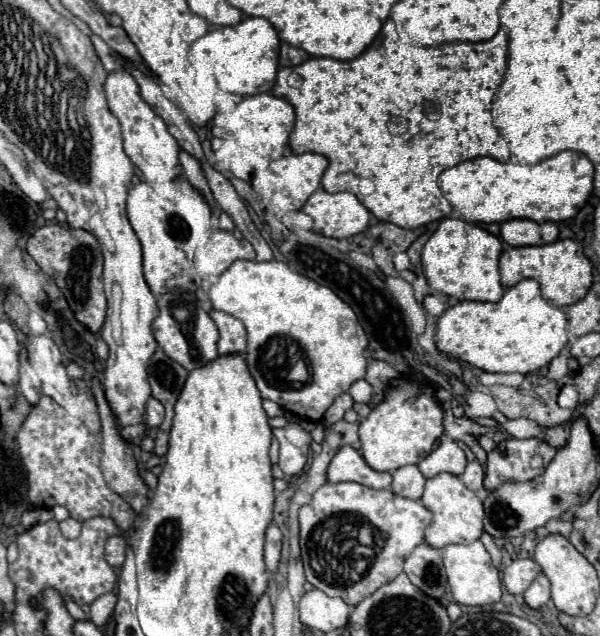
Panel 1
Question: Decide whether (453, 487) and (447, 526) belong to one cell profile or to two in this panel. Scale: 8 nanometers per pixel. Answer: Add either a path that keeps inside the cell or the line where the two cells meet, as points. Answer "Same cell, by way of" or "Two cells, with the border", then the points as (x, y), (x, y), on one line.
Same cell, by way of (452, 505)

